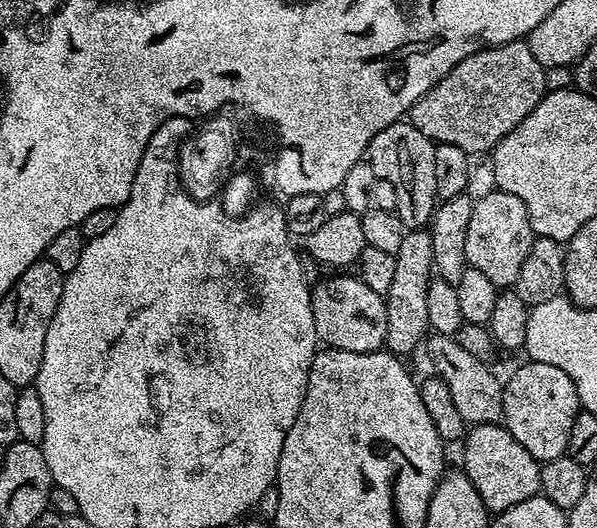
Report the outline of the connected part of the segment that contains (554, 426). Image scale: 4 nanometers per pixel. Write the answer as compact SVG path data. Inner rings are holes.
M529 360L523 363L510 379L505 379L502 388L504 425L512 432L512 436L516 436L516 440L520 440L520 444L524 444L524 448L528 448L528 452L532 452L537 462L540 464L551 462L565 455L568 448L568 432L572 432L572 420L576 420L576 416L580 413L576 384L572 384L570 377L552 364L540 364Z

